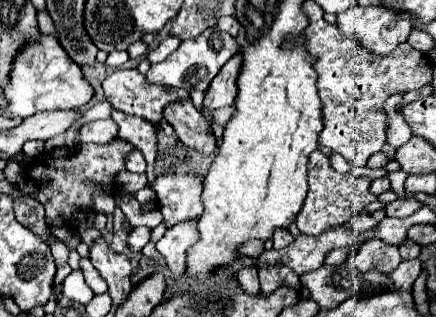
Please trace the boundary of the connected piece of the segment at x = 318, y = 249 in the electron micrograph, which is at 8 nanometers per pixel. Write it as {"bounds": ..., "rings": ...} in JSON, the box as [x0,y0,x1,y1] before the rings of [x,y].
{"bounds":[256,226,360,276],"rings":[[[332,226],[332,230],[318,234],[318,236],[300,234],[294,238],[290,246],[282,250],[274,250],[274,248],[264,250],[258,256],[256,266],[260,268],[264,264],[286,264],[298,276],[302,276],[306,272],[318,270],[324,264],[324,258],[332,248],[354,244],[358,236],[360,234],[356,234],[350,226]]]}

